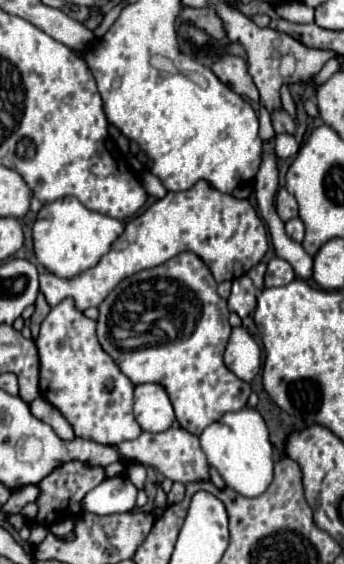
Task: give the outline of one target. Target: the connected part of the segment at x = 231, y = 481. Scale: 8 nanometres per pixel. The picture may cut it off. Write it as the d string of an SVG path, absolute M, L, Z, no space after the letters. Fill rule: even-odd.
M244 407L240 411L224 413L222 419L202 431L200 445L208 463L218 469L224 483L236 493L244 497L258 497L268 489L272 481L272 443L268 427L256 409Z

